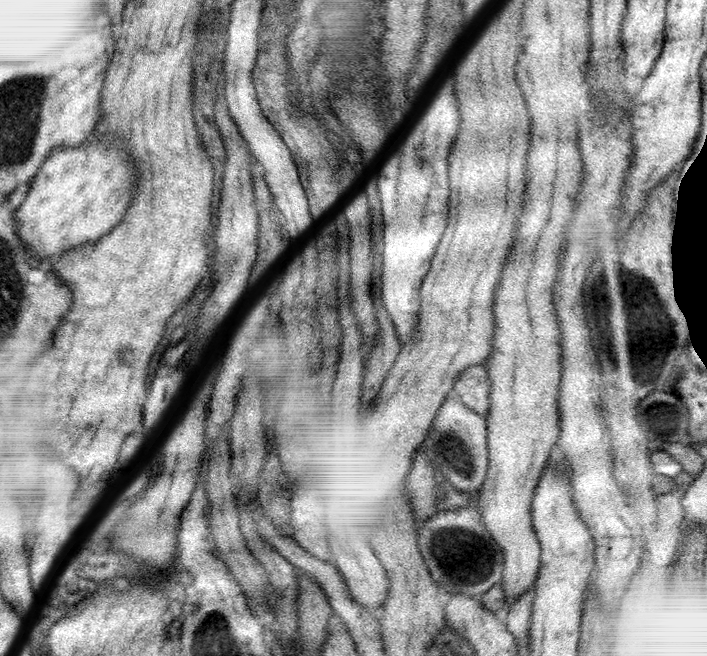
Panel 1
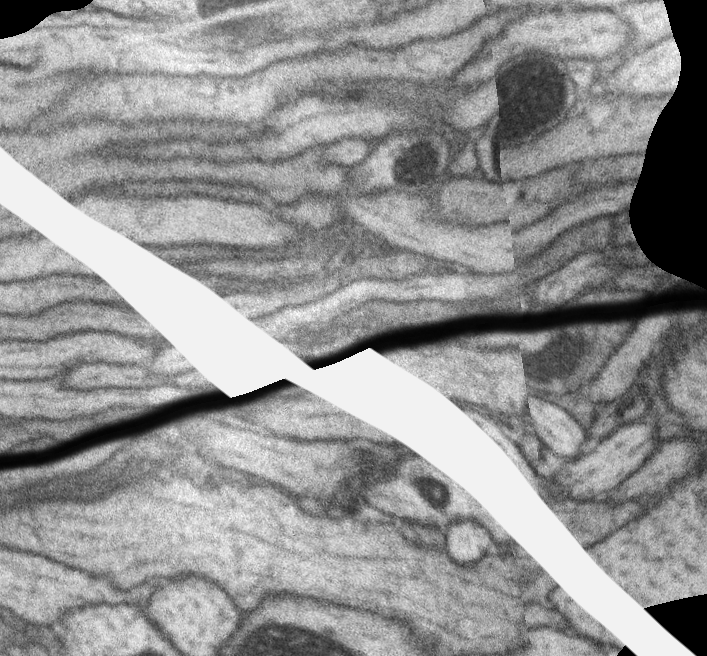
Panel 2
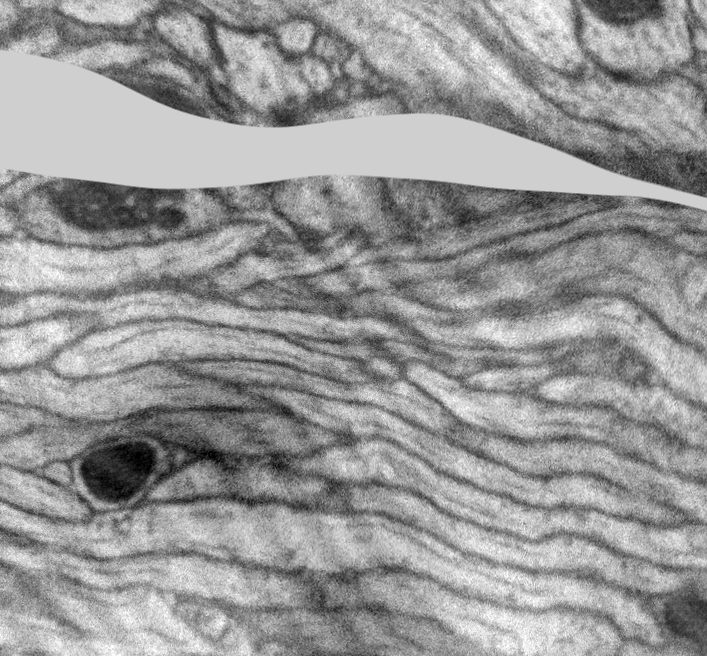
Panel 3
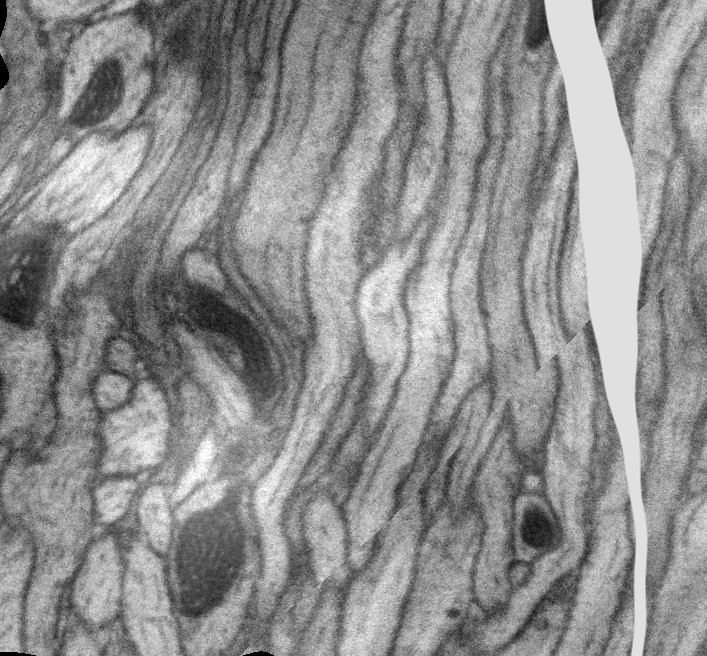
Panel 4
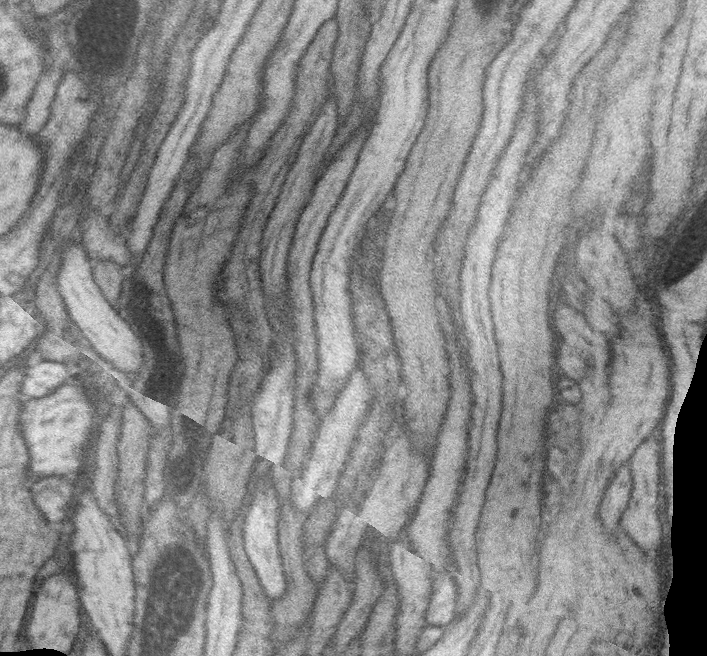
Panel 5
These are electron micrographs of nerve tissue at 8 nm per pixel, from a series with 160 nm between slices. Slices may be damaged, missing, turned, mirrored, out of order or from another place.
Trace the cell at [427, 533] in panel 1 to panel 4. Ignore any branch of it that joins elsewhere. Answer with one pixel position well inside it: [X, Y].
[534, 529]

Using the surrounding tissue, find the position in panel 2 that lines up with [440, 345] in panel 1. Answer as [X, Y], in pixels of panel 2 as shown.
[332, 174]

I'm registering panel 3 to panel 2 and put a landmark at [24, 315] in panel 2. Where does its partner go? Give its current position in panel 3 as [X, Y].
[584, 471]

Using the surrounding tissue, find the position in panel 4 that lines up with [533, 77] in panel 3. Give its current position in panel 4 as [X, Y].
[170, 154]

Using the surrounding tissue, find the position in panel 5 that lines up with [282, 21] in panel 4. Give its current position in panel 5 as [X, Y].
[258, 23]

